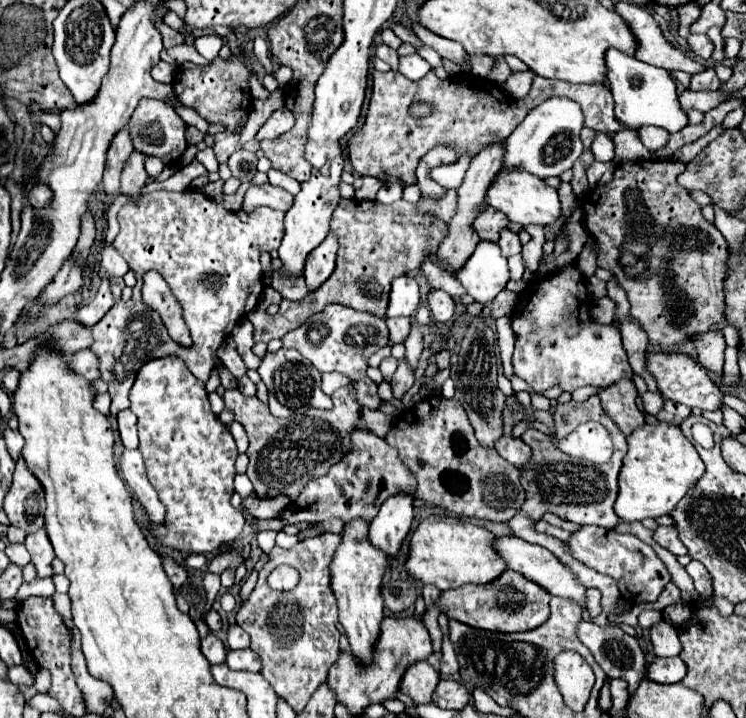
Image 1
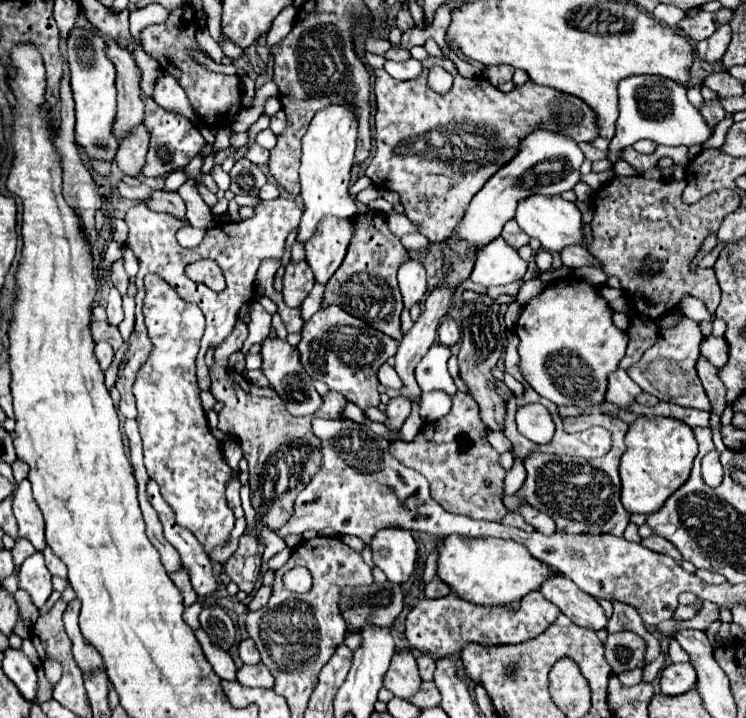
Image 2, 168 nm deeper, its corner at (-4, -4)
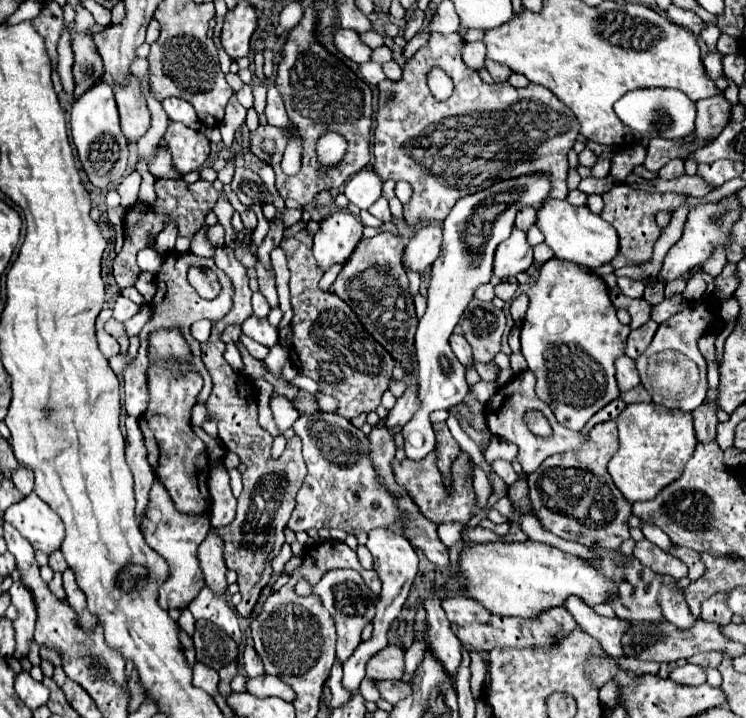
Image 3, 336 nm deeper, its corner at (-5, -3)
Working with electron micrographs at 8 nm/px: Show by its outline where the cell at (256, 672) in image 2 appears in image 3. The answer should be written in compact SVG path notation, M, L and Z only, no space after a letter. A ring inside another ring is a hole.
M260 676L260 678L250 678L248 680L248 692L258 696L258 698L270 698L270 696L276 696L276 698L282 698L286 702L294 702L296 698L296 692L292 688L286 686L286 682L282 682L280 678L274 678L274 676Z

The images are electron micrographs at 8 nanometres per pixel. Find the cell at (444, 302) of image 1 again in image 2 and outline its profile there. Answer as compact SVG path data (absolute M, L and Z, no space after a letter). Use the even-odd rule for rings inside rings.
M443 321L439 327L439 341L447 347L455 345L459 341L459 325L455 321Z

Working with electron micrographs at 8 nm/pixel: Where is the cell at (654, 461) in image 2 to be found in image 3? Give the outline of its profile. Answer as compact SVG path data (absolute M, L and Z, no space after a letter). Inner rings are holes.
M654 402L628 404L616 418L620 448L608 464L608 472L624 498L634 504L654 498L664 486L674 482L696 448L692 416L682 410L666 410Z

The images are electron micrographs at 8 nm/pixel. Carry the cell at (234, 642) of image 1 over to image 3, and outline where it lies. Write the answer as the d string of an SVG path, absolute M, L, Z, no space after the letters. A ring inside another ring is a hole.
M246 646L242 658L244 658L244 668L246 668L248 678L256 678L256 676L264 674L264 666L260 662L260 656L256 654L256 650L252 646Z

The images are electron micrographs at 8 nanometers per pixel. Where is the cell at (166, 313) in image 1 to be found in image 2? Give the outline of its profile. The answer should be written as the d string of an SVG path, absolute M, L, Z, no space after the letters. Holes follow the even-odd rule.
M147 275L145 293L143 315L153 353L139 369L133 385L145 467L149 477L159 483L163 499L173 507L177 523L189 529L203 543L203 549L211 553L215 547L229 543L235 527L235 515L227 507L225 489L239 471L227 465L221 441L211 435L199 399L195 357L199 353L205 317L197 305L185 303L159 275Z

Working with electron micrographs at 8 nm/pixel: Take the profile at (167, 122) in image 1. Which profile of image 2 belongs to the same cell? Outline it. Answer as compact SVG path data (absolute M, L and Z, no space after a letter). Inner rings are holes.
M143 95L143 103L145 103L145 121L143 121L143 125L151 133L149 153L147 153L147 163L143 167L143 175L145 177L163 177L163 175L167 175L171 171L183 169L201 151L201 147L205 143L199 129L189 119L185 119L183 115L159 107L147 95Z

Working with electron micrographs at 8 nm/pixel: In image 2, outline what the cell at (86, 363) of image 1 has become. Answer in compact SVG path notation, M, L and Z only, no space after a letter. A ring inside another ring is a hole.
M99 341L97 345L95 345L95 357L97 357L97 361L99 361L99 365L101 365L101 369L103 371L107 371L107 367L111 365L111 361L113 361L113 349L111 349L111 345L107 343L107 341Z

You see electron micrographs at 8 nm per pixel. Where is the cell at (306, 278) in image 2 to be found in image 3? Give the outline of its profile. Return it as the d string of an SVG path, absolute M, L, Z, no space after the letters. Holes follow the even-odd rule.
M300 230L294 236L286 236L280 242L280 248L286 254L288 268L290 268L290 292L292 292L292 308L294 308L294 320L292 320L292 362L298 366L298 372L312 378L318 382L318 388L322 394L330 394L338 400L336 414L344 416L348 420L360 416L362 412L374 412L380 406L382 394L388 390L392 368L394 368L394 358L366 332L362 322L356 318L354 310L340 300L332 292L322 292L318 282L322 278L322 270L316 266L314 254L312 254L312 238L314 234L308 230Z

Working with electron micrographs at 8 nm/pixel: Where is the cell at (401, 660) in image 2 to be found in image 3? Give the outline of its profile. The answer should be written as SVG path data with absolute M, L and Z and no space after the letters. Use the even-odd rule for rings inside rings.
M394 644L376 652L366 666L366 678L370 680L400 680L402 674L404 674L404 650Z

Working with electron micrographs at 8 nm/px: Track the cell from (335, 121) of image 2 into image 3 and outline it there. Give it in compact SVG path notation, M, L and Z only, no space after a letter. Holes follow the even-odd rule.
M328 132L318 140L318 160L322 164L322 170L330 170L332 166L336 166L342 156L346 154L346 140L342 138L342 134L336 132Z

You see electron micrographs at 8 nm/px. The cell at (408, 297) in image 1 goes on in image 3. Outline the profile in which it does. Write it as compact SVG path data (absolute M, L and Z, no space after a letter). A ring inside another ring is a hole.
M428 224L428 226L420 228L404 250L406 266L410 270L422 274L438 258L440 244L442 244L442 226L440 224Z

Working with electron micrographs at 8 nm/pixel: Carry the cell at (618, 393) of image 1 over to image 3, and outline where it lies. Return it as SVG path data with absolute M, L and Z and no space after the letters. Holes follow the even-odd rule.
M620 356L616 360L616 380L618 380L618 386L622 392L634 388L640 384L640 378L638 378L638 370L636 370L636 362L628 356Z

